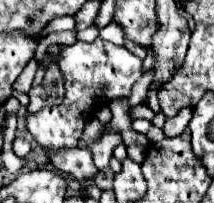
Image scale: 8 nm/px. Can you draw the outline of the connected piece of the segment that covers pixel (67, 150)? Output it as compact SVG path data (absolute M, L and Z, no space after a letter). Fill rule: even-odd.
M96 38L92 43L77 41L74 46L60 44L60 54L56 60L46 52L42 60L42 68L48 70L50 64L56 64L58 70L64 76L64 86L66 86L66 96L62 104L42 108L34 114L26 114L26 128L34 136L34 140L50 150L46 156L54 168L60 172L70 174L76 178L82 186L92 186L92 176L98 172L96 166L92 164L92 156L88 150L76 148L82 132L84 132L84 122L88 122L104 104L110 104L116 98L126 98L130 96L130 88L138 78L144 74L142 60L134 54L130 54L124 46L116 46L112 42L106 42L102 38Z

